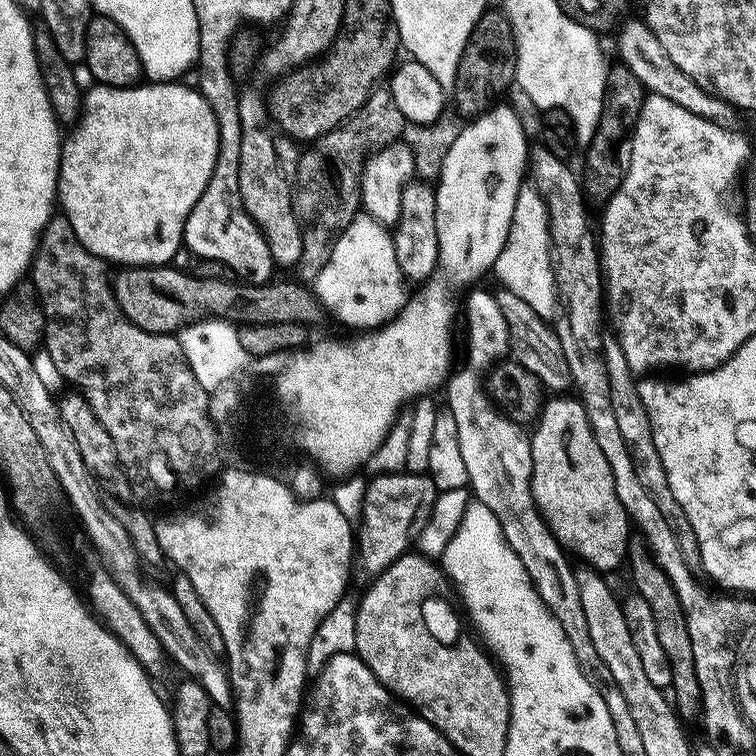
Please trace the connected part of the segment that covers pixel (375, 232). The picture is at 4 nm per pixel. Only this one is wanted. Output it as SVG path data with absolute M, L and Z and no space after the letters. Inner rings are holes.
M357 214L350 226L346 226L344 233L336 240L326 266L322 266L322 270L316 275L314 291L321 309L327 315L329 312L334 319L341 320L346 327L352 328L348 330L375 330L394 319L404 309L404 284L406 285L406 277L398 266L393 233L385 225L378 223L373 216Z

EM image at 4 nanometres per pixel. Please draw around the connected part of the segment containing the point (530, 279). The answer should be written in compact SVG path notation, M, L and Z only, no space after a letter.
M534 190L521 191L516 202L514 218L512 219L512 229L506 238L506 246L502 254L498 254L494 276L501 280L503 287L507 291L513 292L530 306L538 315L547 317L548 312L557 311L558 297L556 294L556 279L552 277L552 243L550 242L550 230L548 229L548 211L542 202L542 198Z

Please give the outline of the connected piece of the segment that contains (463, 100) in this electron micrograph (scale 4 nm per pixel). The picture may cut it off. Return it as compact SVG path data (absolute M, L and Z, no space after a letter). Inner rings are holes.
M485 11L478 18L470 38L466 42L466 50L462 50L462 58L458 62L456 82L451 85L450 92L456 95L456 108L464 118L477 118L493 107L496 95L503 88L512 88L516 78L516 43L514 30L503 11Z

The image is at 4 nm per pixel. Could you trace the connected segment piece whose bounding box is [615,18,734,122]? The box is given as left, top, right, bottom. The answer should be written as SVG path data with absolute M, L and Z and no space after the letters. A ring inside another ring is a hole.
M625 19L619 25L618 31L615 33L615 36L617 35L616 48L620 51L619 63L628 68L630 74L634 74L634 78L638 78L638 82L642 82L645 90L653 96L670 98L670 102L678 102L678 106L690 110L690 114L698 114L702 118L717 122L731 121L728 120L734 115L731 104L727 104L719 96L702 90L689 76L682 74L682 70L678 70L678 66L674 66L674 62L670 62L670 54L666 54L666 50L662 50L658 38L654 38L654 34L648 29L643 19L627 20Z

